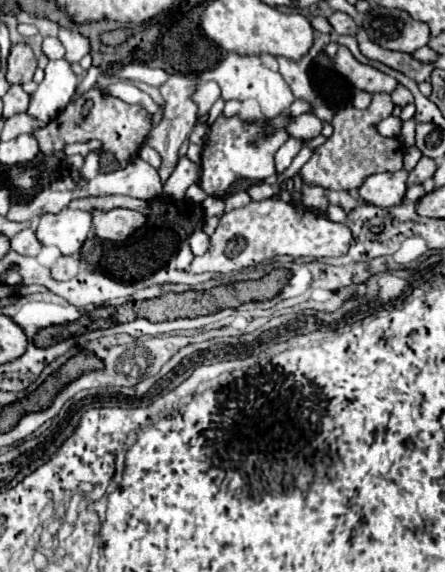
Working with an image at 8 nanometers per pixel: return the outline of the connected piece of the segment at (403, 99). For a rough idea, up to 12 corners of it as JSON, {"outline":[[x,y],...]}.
{"outline":[[402,84],[392,92],[392,102],[398,106],[410,104],[414,98]]}

